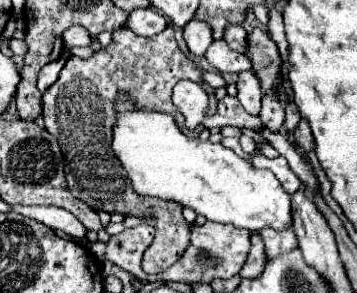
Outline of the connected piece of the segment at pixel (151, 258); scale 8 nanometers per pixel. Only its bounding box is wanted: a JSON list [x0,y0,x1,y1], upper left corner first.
[43,25,215,273]

